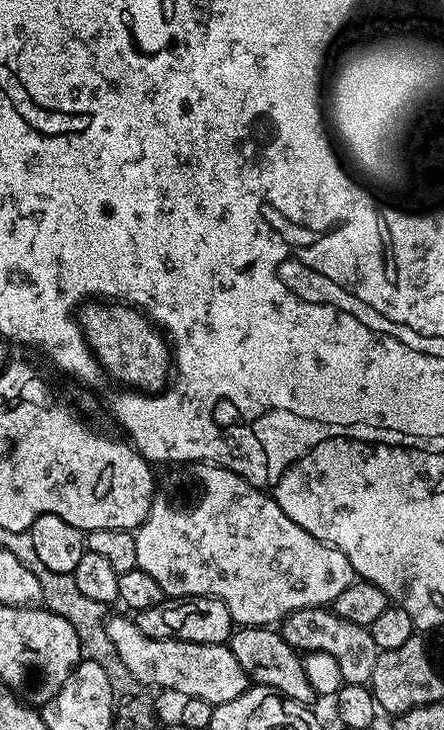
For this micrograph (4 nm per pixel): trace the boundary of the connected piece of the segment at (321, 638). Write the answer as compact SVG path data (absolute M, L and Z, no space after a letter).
M303 608L289 613L281 623L280 633L285 642L303 653L314 651L332 654L337 661L343 681L348 684L365 684L372 679L374 663L377 661L379 648L374 643L367 628L357 623L346 622L338 618L328 608Z

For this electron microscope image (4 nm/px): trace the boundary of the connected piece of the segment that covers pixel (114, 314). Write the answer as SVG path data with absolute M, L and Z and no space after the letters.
M108 302L85 303L78 312L80 328L101 369L123 387L155 394L167 387L172 372L167 337L139 309Z

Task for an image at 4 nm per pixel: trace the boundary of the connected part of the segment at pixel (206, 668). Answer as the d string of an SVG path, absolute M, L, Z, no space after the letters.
M109 615L106 621L106 635L114 642L118 658L126 662L126 670L146 686L157 684L160 688L169 688L177 692L180 698L193 696L210 702L213 706L222 702L231 702L238 698L250 686L246 670L234 658L228 644L199 644L181 640L155 640L146 638L138 630L135 619L124 616Z

